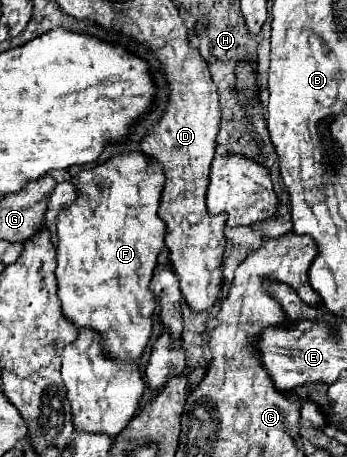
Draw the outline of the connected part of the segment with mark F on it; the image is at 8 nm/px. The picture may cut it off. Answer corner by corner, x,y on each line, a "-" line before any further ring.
140,152
114,156
102,166
80,172
72,182
78,186
78,200
58,214
58,246
56,246
56,280
62,314
78,328
90,328
102,336
102,350
108,358
126,364
138,364
152,336
152,314
156,296
150,292
150,280
156,258
164,248
166,224
158,216
164,186
164,170

